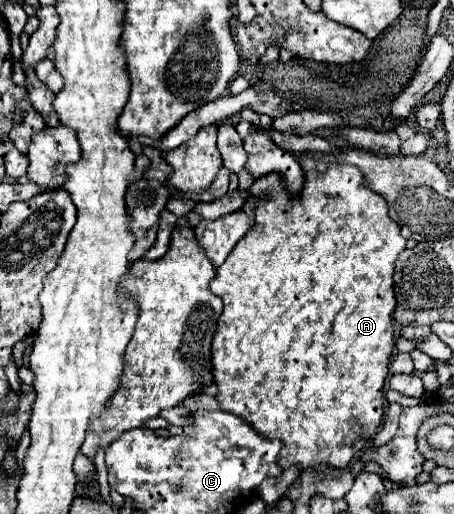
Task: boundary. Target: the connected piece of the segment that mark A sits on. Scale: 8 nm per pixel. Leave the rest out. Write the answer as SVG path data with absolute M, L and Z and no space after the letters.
M300 158L300 164L306 172L306 184L300 192L300 196L294 200L288 192L284 192L284 184L278 180L278 176L264 176L254 180L248 194L252 198L246 200L242 212L248 212L254 216L252 230L236 244L236 250L230 252L226 262L218 268L216 278L210 280L210 290L218 294L224 302L222 316L218 320L218 330L212 338L212 376L214 384L218 386L216 400L220 402L220 408L224 412L230 412L234 416L244 418L258 434L264 438L278 438L284 448L278 454L280 468L286 470L290 466L298 466L298 472L314 470L314 468L346 468L350 460L366 446L366 442L372 440L372 436L378 432L382 416L384 416L384 386L388 380L388 364L390 356L394 352L394 324L392 324L392 312L396 308L394 288L392 288L392 274L394 274L394 262L398 254L404 250L406 240L400 234L400 226L388 216L388 206L384 198L374 194L362 184L362 174L356 166L346 164L334 164L324 174L314 170L312 158Z

